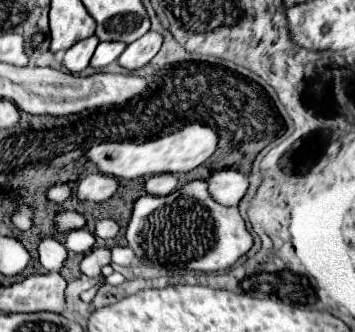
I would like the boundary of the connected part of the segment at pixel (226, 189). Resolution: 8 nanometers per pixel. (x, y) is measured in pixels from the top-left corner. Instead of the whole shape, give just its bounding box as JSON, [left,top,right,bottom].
[208,169,248,207]

